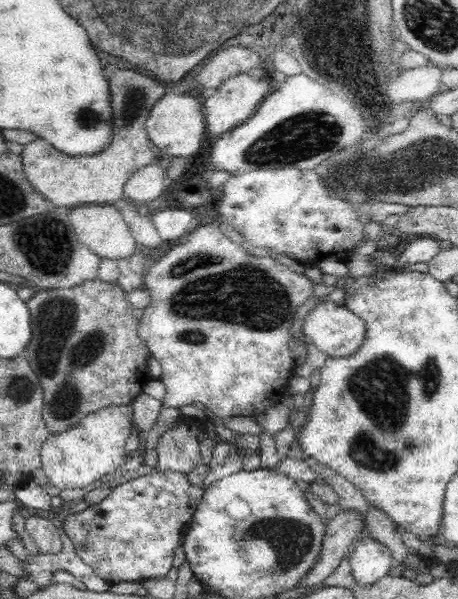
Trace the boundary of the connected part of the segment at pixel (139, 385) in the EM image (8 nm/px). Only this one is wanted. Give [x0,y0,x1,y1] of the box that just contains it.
[24,278,150,433]

